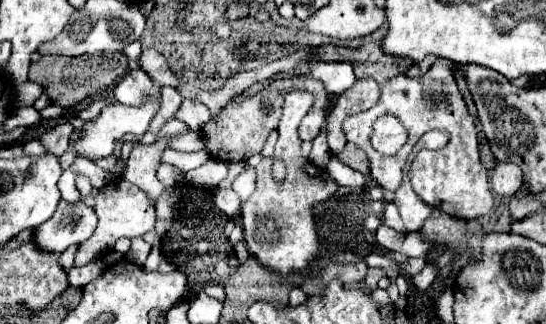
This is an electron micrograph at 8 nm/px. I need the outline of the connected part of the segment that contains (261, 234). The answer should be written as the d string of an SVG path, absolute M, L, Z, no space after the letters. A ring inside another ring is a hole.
M293 89L285 97L283 117L279 121L279 141L275 145L275 155L263 159L257 171L257 189L251 199L241 207L241 223L243 237L249 245L249 253L257 255L261 265L269 269L289 273L291 269L305 269L317 257L317 233L311 207L317 201L325 201L335 195L339 185L329 179L329 175L315 167L313 163L301 157L301 139L297 135L297 127L305 113L311 109L313 97L303 89ZM277 155L289 155L289 177L285 181L277 181L271 173L273 161Z

